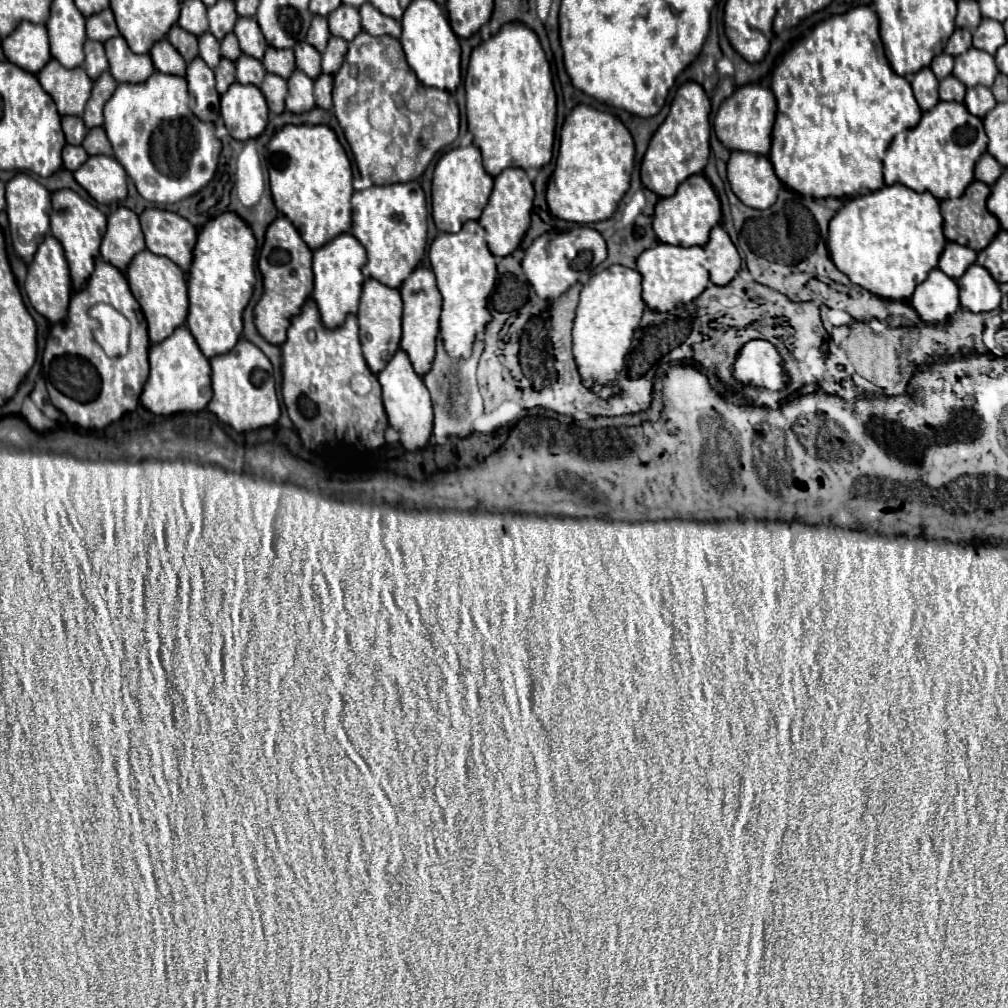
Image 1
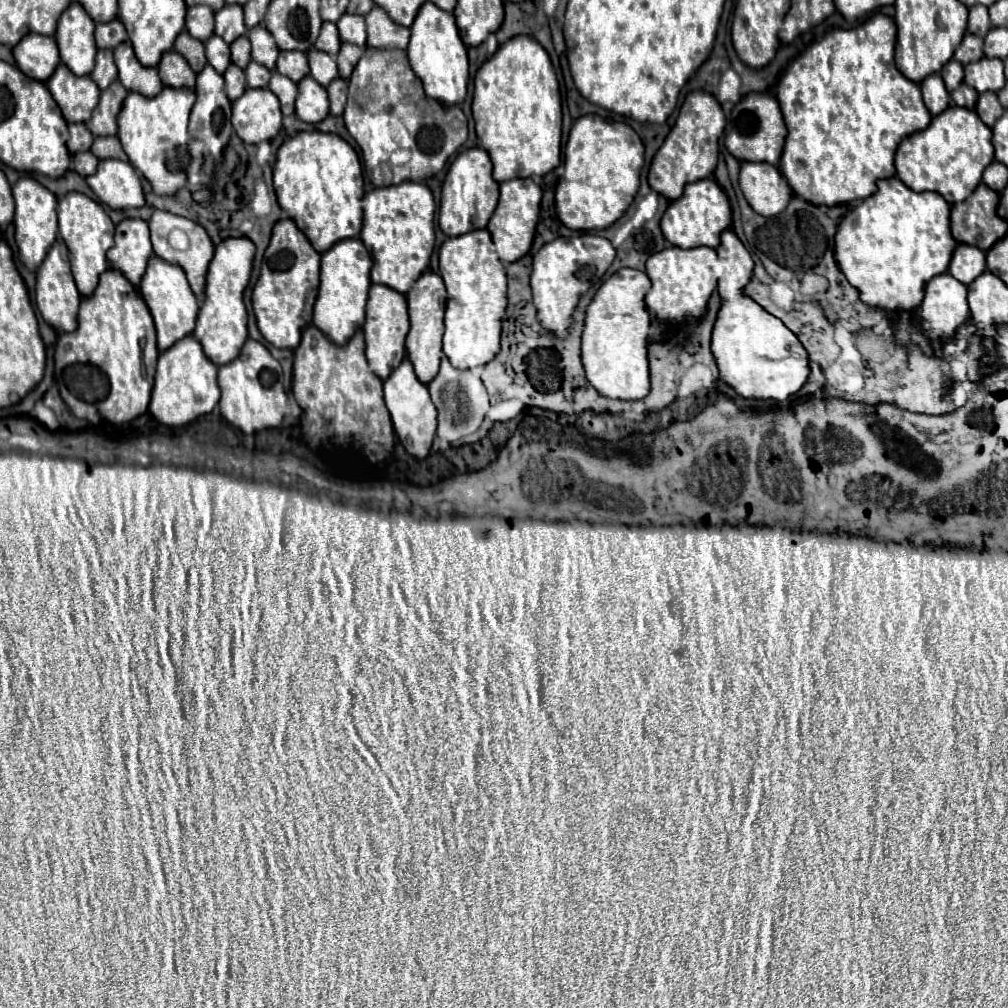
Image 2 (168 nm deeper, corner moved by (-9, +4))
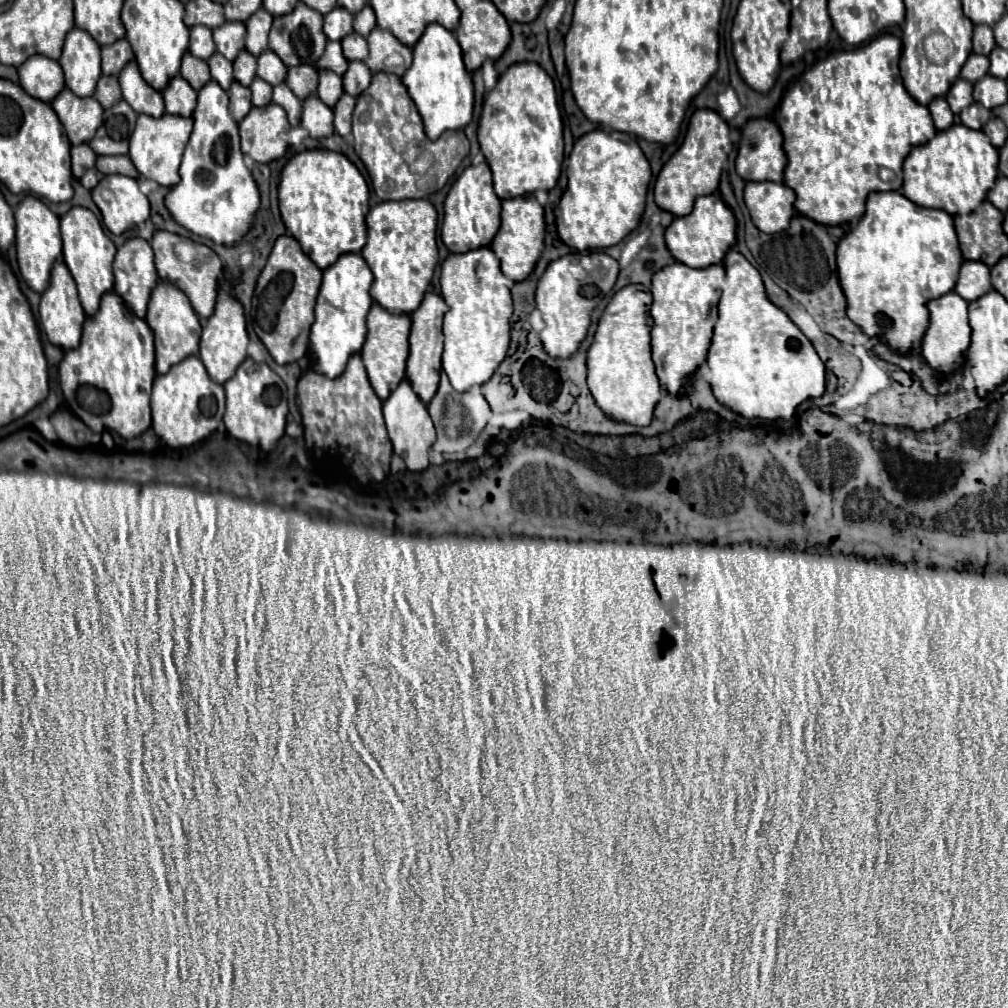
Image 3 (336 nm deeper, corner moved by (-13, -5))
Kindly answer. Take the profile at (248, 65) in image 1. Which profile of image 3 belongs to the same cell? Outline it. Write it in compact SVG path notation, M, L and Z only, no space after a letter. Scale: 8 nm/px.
M256 77L250 85L250 91L252 91L252 105L262 107L262 105L272 103L272 85L270 83Z

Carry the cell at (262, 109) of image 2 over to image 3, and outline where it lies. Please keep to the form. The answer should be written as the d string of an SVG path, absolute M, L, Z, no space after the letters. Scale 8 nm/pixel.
M270 103L266 107L252 107L238 127L242 153L250 155L256 163L276 161L288 149L284 133L290 131L290 125L280 105Z

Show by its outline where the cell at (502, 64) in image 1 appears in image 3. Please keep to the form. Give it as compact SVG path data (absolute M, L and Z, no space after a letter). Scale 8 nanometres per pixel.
M534 63L512 65L506 73L500 75L496 87L486 95L482 117L478 125L480 149L486 157L486 163L492 169L494 191L500 199L512 199L536 191L550 191L558 177L560 165L564 159L564 139L562 139L562 117L556 101L556 89L550 75Z

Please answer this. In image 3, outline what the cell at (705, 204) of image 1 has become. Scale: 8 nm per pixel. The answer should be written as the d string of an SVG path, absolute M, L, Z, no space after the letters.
M720 195L698 197L694 209L686 217L676 217L666 229L666 245L672 257L688 267L706 269L724 259L736 241L736 221Z

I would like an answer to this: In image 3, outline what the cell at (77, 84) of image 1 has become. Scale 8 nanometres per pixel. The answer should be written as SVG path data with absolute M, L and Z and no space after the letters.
M64 89L50 105L58 113L58 119L62 121L72 145L88 143L102 125L104 109L94 97L82 99L70 93L70 89Z

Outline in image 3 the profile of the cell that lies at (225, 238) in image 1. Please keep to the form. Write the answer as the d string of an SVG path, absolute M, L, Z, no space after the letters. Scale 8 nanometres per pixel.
M220 291L214 315L206 321L200 336L200 359L210 379L220 385L226 383L236 373L236 367L246 359L246 347L248 347L248 333L246 333L244 309L234 297Z

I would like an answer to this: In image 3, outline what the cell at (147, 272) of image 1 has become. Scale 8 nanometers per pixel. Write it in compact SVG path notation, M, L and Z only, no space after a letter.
M160 281L150 297L146 323L154 333L154 345L156 345L156 373L168 373L172 365L178 361L184 361L190 355L198 355L198 343L200 343L200 321L190 305L186 301L186 295L180 289L174 289L174 285Z

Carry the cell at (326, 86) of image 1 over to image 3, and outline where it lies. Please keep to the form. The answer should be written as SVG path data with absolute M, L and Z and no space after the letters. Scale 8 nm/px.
M344 93L338 101L338 105L334 107L334 127L336 127L336 133L346 137L352 133L352 111L354 111L354 105L356 105L356 99L348 93Z

